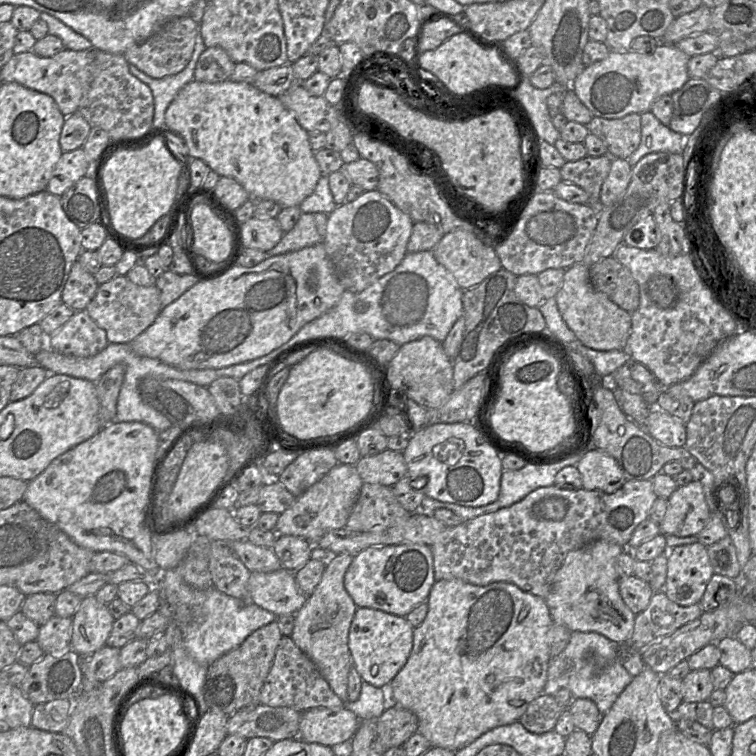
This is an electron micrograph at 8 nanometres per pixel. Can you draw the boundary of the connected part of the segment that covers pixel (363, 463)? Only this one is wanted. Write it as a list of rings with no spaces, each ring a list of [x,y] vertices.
[[[389,449],[375,455],[361,457],[355,467],[363,483],[389,487],[407,474],[403,453]]]

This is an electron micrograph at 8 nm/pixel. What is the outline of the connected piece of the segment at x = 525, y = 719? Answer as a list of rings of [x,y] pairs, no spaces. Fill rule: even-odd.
[[[541,694],[529,703],[519,722],[531,733],[542,734],[554,729],[558,718],[568,707],[557,703],[553,695]]]

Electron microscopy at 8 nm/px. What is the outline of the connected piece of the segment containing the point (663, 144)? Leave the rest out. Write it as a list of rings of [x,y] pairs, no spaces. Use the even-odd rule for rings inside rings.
[[[650,111],[641,113],[641,141],[639,147],[628,158],[631,167],[645,155],[654,152],[682,154],[687,137],[663,125]]]

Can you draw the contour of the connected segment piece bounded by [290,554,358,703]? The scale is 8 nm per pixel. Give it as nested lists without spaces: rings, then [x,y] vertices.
[[[350,554],[330,555],[324,562],[322,578],[304,605],[294,616],[290,635],[293,642],[316,664],[335,694],[345,703],[348,700],[348,676],[353,666],[348,647],[349,628],[357,610],[344,587],[344,575],[353,560]]]

